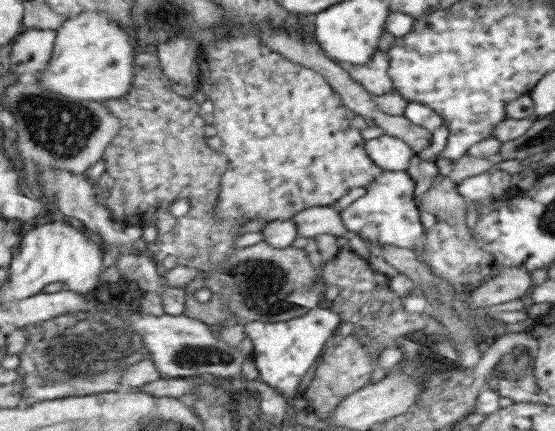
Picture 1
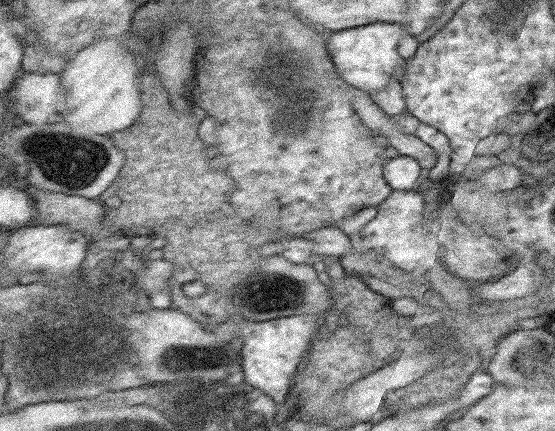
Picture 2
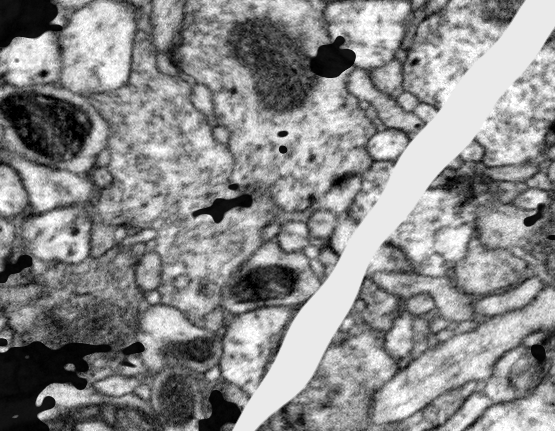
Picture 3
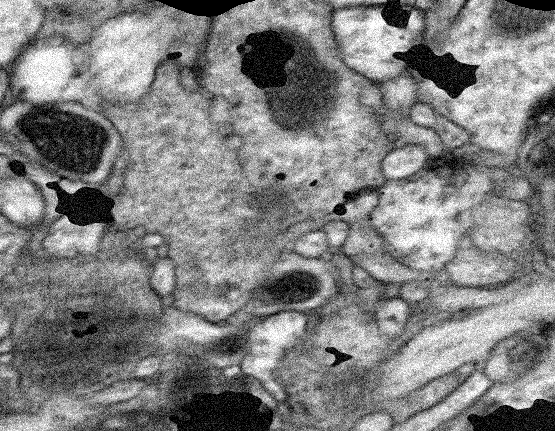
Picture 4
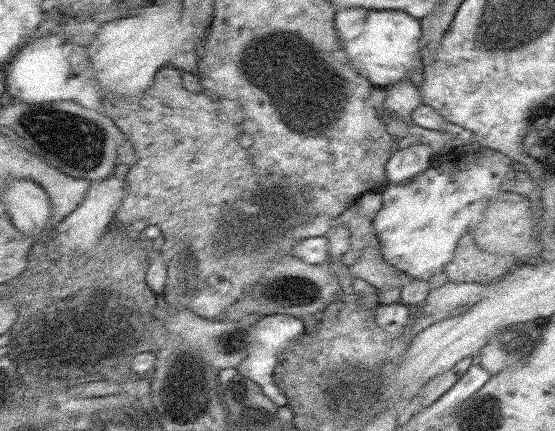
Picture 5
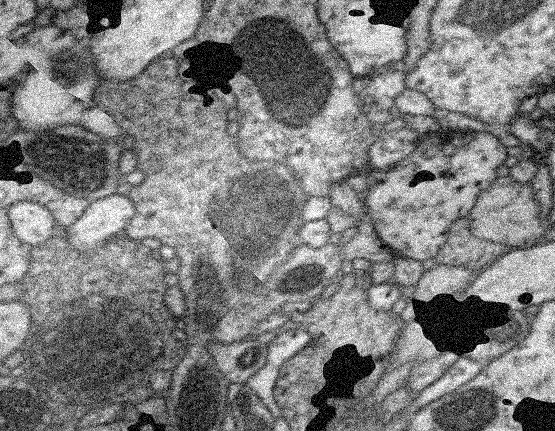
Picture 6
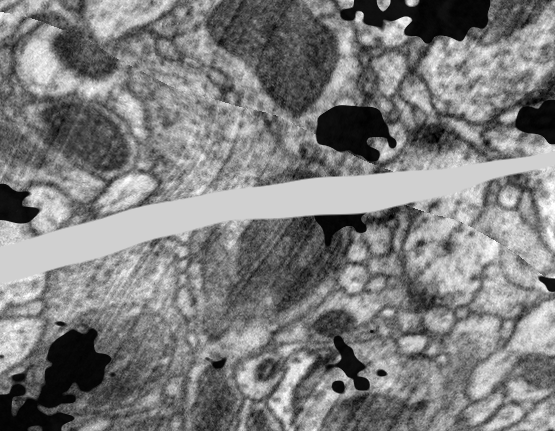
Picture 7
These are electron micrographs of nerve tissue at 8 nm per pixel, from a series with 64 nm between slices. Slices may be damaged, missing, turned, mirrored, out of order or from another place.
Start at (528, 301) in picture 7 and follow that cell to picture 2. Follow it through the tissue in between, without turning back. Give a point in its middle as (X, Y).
(469, 253)

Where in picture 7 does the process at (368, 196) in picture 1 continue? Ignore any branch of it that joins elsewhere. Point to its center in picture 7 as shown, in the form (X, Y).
(443, 253)

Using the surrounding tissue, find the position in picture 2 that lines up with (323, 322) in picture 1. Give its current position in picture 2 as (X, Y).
(308, 322)

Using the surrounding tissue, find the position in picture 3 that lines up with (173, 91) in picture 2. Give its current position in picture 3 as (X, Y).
(160, 58)

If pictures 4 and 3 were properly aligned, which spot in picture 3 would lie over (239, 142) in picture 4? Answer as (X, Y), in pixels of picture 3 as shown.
(231, 132)

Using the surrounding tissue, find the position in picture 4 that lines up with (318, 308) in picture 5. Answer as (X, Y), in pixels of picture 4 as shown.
(319, 301)

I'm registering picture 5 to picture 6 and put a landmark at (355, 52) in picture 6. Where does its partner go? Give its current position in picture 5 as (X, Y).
(375, 64)

